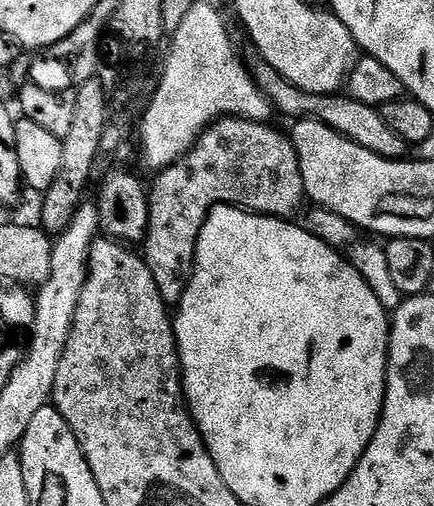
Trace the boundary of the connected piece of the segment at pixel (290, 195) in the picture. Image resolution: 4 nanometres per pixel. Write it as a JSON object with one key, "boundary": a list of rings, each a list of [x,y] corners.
{"boundary":[[[224,117],[215,122],[204,131],[195,141],[195,146],[188,151],[179,161],[174,161],[167,169],[158,170],[155,182],[149,185],[149,227],[147,228],[147,240],[142,242],[141,253],[145,258],[149,271],[153,271],[153,283],[157,283],[157,291],[161,291],[161,299],[168,306],[178,306],[179,300],[187,289],[187,283],[191,279],[191,271],[195,268],[195,252],[197,251],[197,239],[201,235],[201,227],[207,218],[207,212],[215,205],[233,205],[236,209],[246,209],[248,213],[261,213],[264,217],[294,218],[295,212],[305,205],[303,180],[301,179],[301,167],[297,163],[297,151],[293,147],[290,136],[279,129],[274,129],[274,124],[262,121],[246,121],[244,117]]]}

